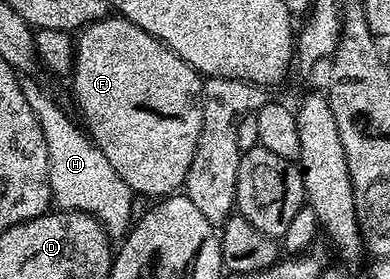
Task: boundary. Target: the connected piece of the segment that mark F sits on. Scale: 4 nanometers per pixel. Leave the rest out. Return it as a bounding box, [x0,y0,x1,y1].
[72,17,205,197]

